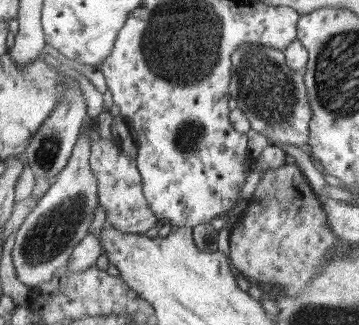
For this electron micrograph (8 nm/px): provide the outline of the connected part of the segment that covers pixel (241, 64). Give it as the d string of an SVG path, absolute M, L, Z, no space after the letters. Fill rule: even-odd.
M243 44L232 54L231 98L250 120L252 129L264 135L269 143L292 144L306 149L310 141L312 112L303 72L287 64L282 49L262 44Z

